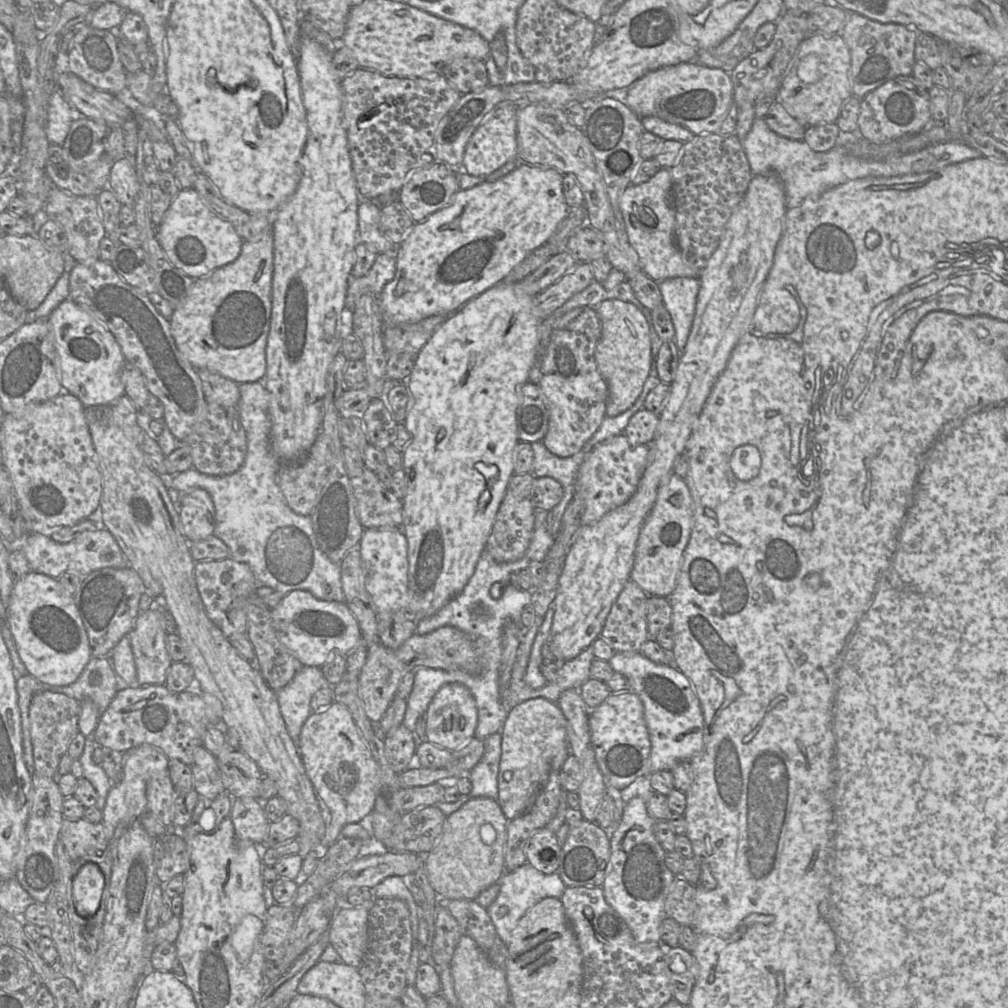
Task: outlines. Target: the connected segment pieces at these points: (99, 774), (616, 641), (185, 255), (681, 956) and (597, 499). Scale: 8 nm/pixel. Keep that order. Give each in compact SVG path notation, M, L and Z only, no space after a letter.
M87 737L82 755L79 761L83 768L83 777L86 778L97 792L96 808L103 810L106 798L111 790L111 781L105 771L97 766L92 759L93 752L99 745L93 737Z
M629 580L614 601L599 637L615 652L641 653L642 645L649 639L648 597L637 583Z
M193 188L180 189L156 231L168 259L186 274L202 277L235 261L244 240L233 225L212 212Z
M664 946L664 954L673 984L673 999L688 1006L698 976L694 955L682 947Z
M622 434L598 444L586 456L579 467L575 482L576 494L583 503L580 514L582 526L598 522L634 495L649 462L649 450L650 445L633 444Z

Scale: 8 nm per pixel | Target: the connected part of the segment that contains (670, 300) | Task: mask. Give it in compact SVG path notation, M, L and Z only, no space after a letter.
M676 277L658 284L663 305L674 325L674 341L681 357L693 324L700 281L699 278Z

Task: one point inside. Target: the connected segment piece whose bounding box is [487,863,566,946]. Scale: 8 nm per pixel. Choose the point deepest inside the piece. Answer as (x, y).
(520, 889)

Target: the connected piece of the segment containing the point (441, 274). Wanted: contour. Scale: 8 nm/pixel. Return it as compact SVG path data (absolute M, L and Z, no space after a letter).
M522 162L493 182L459 189L445 207L414 224L395 248L396 272L379 294L386 324L414 323L434 315L451 315L470 299L498 283L530 253L544 245L571 208L563 194L563 174L540 163Z

